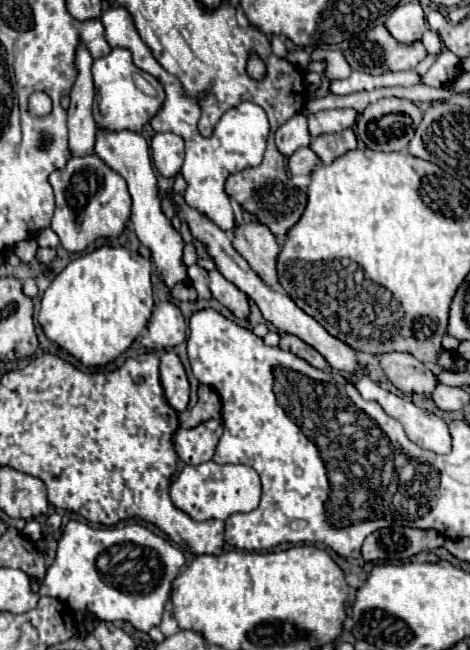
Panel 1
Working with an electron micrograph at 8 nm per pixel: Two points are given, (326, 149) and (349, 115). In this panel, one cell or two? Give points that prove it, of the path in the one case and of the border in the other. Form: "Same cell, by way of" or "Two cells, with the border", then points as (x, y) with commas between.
Two cells, with the border (311, 139), (317, 138), (322, 134), (340, 133), (342, 132), (342, 130), (346, 130), (346, 128), (356, 128)

